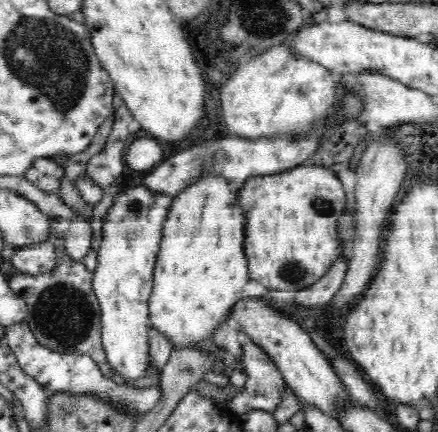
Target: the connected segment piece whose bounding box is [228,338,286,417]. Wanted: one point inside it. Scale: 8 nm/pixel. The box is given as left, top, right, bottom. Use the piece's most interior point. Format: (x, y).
(262, 389)

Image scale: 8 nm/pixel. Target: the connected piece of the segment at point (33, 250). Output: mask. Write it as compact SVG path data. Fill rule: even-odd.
M49 238L39 244L17 249L11 261L22 274L41 275L50 273L56 267L56 256L54 240Z

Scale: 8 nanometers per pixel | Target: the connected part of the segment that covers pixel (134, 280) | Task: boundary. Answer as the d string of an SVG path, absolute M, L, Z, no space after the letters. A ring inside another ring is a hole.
M138 186L136 188L130 188L126 192L120 191L117 193L115 191L115 196L112 206L107 210L103 216L102 225L102 239L100 246L98 246L97 254L97 265L92 276L93 291L99 300L99 305L101 308L101 325L102 325L102 344L107 354L107 359L110 364L117 370L118 379L122 380L124 378L142 378L144 377L144 366L146 366L146 356L148 356L148 327L149 327L149 298L153 288L153 270L156 264L159 245L162 236L162 228L165 221L165 217L168 214L168 208L172 202L172 197L164 197L160 195L148 194L148 191L144 190L144 187Z

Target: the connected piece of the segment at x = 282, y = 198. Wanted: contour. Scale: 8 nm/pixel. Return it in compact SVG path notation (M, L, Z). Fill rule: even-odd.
M298 165L281 172L280 176L264 176L260 180L248 180L240 189L240 200L244 212L248 212L248 240L246 258L250 276L267 289L288 290L288 292L309 289L322 279L347 253L342 233L343 220L352 215L348 206L346 190L338 175L322 165Z

